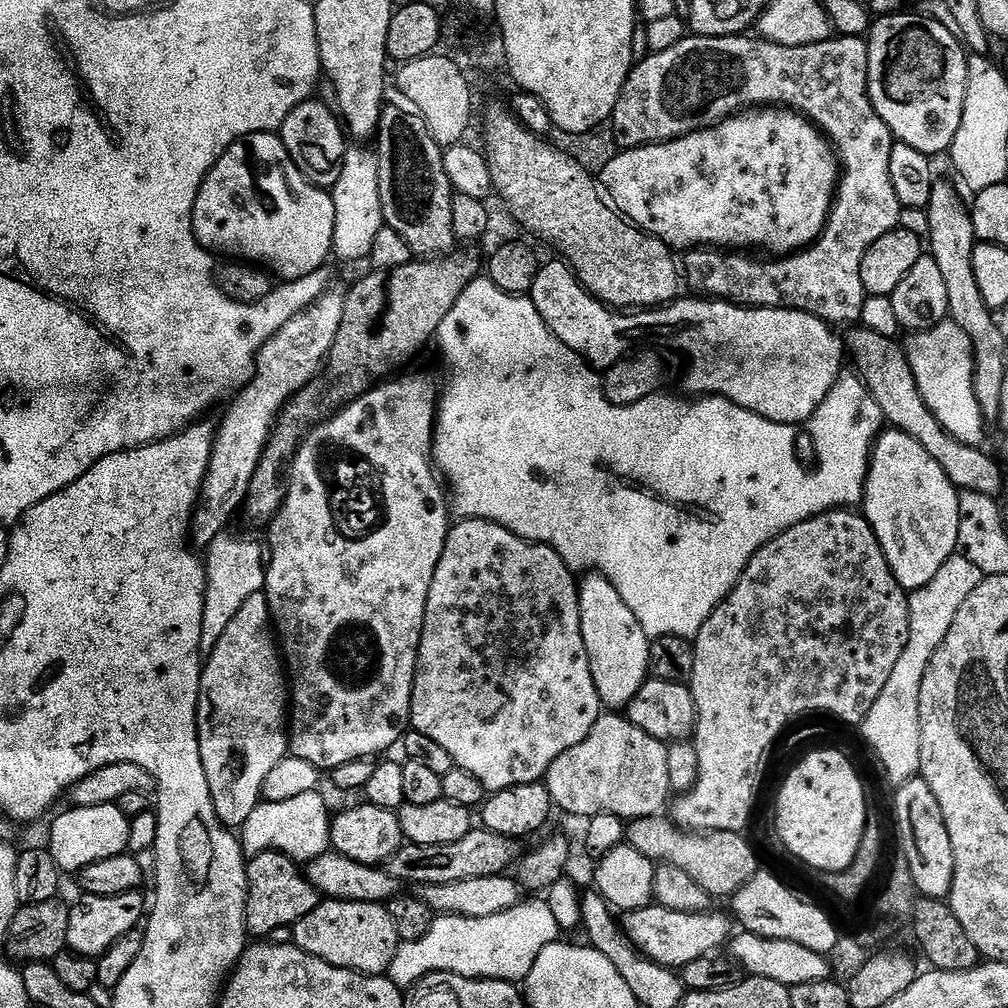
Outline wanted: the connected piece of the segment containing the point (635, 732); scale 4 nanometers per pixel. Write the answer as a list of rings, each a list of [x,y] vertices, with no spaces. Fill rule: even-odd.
[[[601,714],[594,722],[590,734],[578,746],[570,746],[558,758],[554,758],[554,766],[550,766],[546,783],[553,805],[572,816],[591,818],[602,814],[614,814],[625,822],[631,822],[643,816],[655,816],[660,808],[670,800],[670,774],[666,770],[665,741],[650,738],[638,726],[634,726],[620,714]]]

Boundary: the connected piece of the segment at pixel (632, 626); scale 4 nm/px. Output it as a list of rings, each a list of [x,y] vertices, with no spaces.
[[[588,574],[579,581],[580,589],[580,621],[582,622],[582,642],[586,646],[586,654],[590,662],[590,674],[594,678],[594,686],[600,695],[601,705],[608,710],[624,710],[642,690],[645,680],[649,679],[648,663],[650,662],[650,637],[642,630],[638,618],[634,618],[634,610],[622,602],[618,590],[604,576]]]

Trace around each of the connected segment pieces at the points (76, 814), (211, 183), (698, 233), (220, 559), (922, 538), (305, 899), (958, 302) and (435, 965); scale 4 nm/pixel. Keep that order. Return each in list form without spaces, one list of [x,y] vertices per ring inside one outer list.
[[[107,804],[106,806],[86,806],[78,808],[69,807],[69,812],[64,812],[52,824],[52,833],[48,836],[46,847],[51,852],[54,862],[61,873],[79,874],[83,868],[94,862],[102,862],[102,858],[114,858],[128,852],[128,839],[130,838],[130,817],[122,814],[119,804]]]
[[[259,132],[250,134],[242,140],[234,141],[231,146],[218,158],[218,162],[210,170],[208,177],[202,182],[200,193],[196,195],[196,205],[192,211],[192,229],[196,235],[196,241],[210,254],[221,252],[224,258],[235,258],[240,262],[247,262],[252,266],[259,266],[267,270],[273,277],[281,276],[279,279],[284,282],[291,282],[298,278],[306,278],[306,274],[314,274],[325,267],[324,263],[332,256],[332,243],[334,242],[334,202],[331,191],[315,188],[305,176],[300,173],[298,166],[290,158],[283,140],[276,132]]]
[[[765,106],[759,110],[749,110],[746,112],[739,113],[734,116],[729,116],[727,120],[721,122],[721,124],[715,124],[713,128],[704,128],[700,132],[691,132],[689,136],[683,136],[678,140],[670,140],[667,144],[647,144],[642,148],[625,148],[623,150],[617,151],[616,157],[610,162],[604,170],[598,175],[598,179],[604,188],[610,194],[610,198],[614,198],[614,202],[618,206],[618,210],[624,219],[630,224],[635,224],[641,232],[653,236],[655,240],[661,240],[661,242],[666,245],[666,247],[679,250],[679,248],[684,248],[683,250],[704,250],[711,246],[716,250],[756,250],[752,248],[761,248],[761,253],[771,254],[773,257],[779,258],[782,256],[790,256],[793,252],[798,252],[802,248],[808,247],[809,244],[812,244],[814,241],[820,237],[824,232],[824,227],[828,221],[828,216],[832,212],[832,201],[836,198],[836,190],[838,187],[838,181],[840,179],[840,173],[842,169],[836,159],[836,153],[828,139],[815,124],[806,116],[801,116],[798,112],[793,112],[791,110],[785,110],[779,106]]]
[[[232,531],[220,532],[218,538],[214,538],[214,542],[206,549],[208,585],[204,591],[202,642],[200,643],[200,655],[204,658],[212,655],[214,646],[218,646],[218,638],[226,634],[226,626],[230,626],[234,614],[242,610],[242,605],[250,599],[250,594],[264,592],[266,588],[266,552],[261,541],[259,544],[258,541],[251,540],[240,532]]]
[[[895,430],[881,431],[872,445],[872,458],[868,461],[868,477],[864,483],[862,514],[870,522],[882,550],[886,554],[886,562],[894,574],[894,578],[911,594],[946,566],[952,556],[957,555],[959,524],[959,496],[955,484],[946,478],[946,470],[910,438],[910,434],[902,434]]]
[[[263,852],[251,857],[246,864],[248,870],[248,904],[244,908],[244,919],[249,933],[256,938],[268,938],[279,928],[291,929],[310,910],[322,903],[322,896],[312,885],[307,875],[298,869],[297,861],[283,856],[281,852]]]
[[[943,178],[937,179],[934,190],[930,194],[927,206],[930,218],[930,230],[926,244],[934,262],[938,262],[942,279],[946,282],[946,295],[950,298],[948,314],[951,323],[958,326],[960,335],[964,337],[972,358],[972,378],[974,394],[978,406],[982,410],[985,421],[996,422],[1000,418],[1002,406],[1002,378],[1006,374],[1002,345],[996,338],[996,322],[993,309],[982,302],[982,293],[978,291],[978,281],[974,279],[974,250],[977,238],[972,225],[972,214],[969,205],[947,184]]]
[[[547,899],[526,900],[493,917],[437,915],[422,938],[401,943],[387,970],[388,979],[402,990],[436,972],[453,972],[471,980],[527,981],[534,962],[538,962],[538,954],[561,939],[562,929],[554,922]]]

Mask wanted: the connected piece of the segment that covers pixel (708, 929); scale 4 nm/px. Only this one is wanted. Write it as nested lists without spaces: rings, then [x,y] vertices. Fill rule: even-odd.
[[[649,906],[637,912],[627,913],[623,917],[622,927],[628,941],[646,958],[661,964],[664,968],[682,970],[698,958],[719,953],[716,951],[724,943],[724,947],[729,943],[734,932],[733,921],[727,915],[724,917],[722,913],[716,911],[712,910],[707,914],[702,912],[682,914],[659,906]]]

